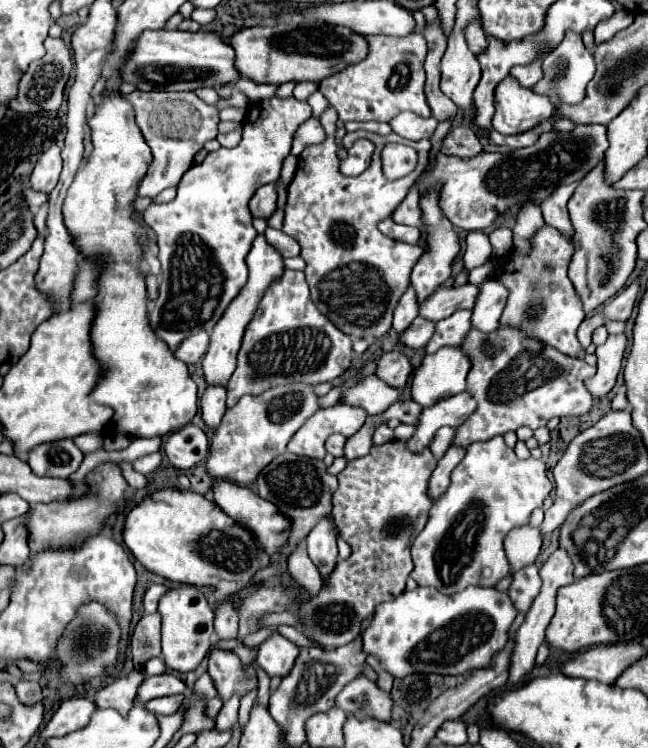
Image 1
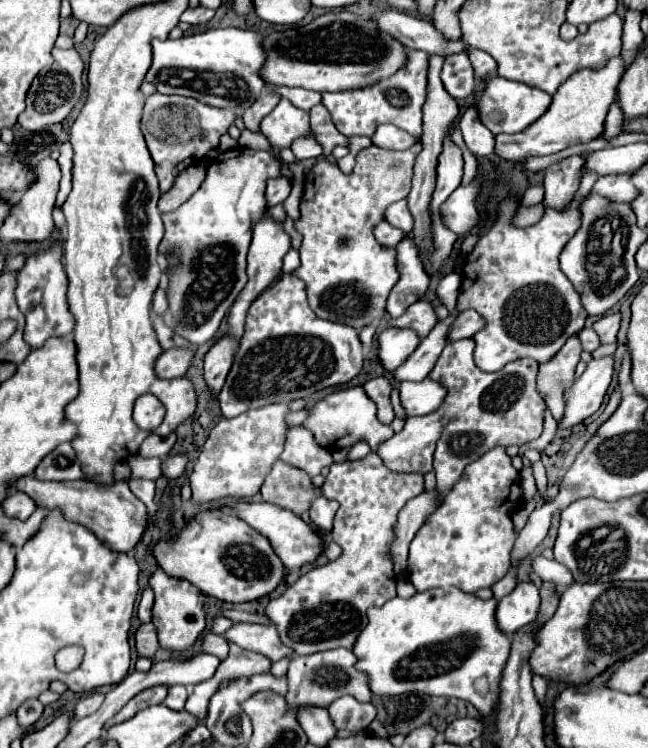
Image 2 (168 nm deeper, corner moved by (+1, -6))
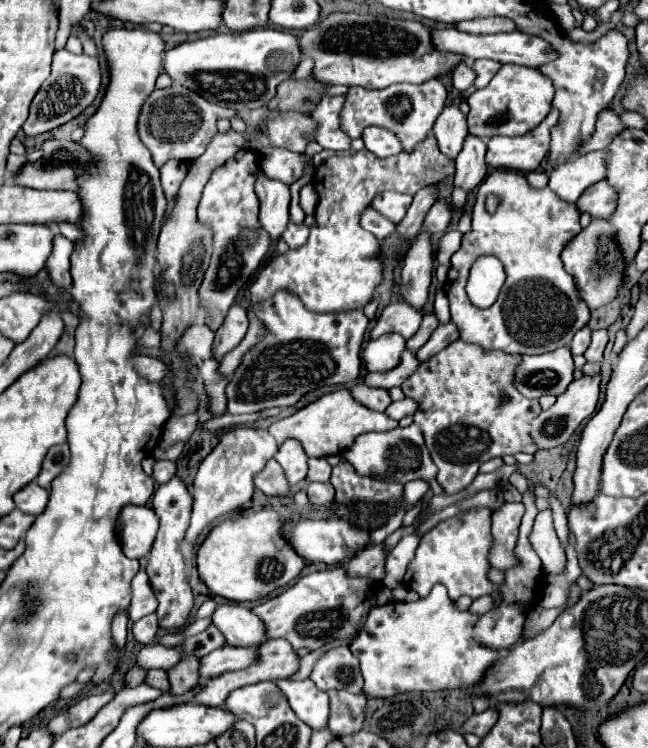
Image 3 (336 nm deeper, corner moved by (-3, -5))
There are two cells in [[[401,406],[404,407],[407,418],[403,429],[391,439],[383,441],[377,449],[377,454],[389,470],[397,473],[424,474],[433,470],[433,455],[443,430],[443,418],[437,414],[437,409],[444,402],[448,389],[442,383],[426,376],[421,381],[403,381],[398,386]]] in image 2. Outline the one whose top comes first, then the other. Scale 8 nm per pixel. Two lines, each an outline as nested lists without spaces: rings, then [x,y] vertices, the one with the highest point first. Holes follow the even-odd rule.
[[[430,376],[421,381],[403,381],[398,388],[401,406],[407,417],[437,412],[448,394],[447,387]]]
[[[437,412],[429,415],[407,417],[403,429],[396,433],[391,439],[383,441],[377,449],[377,454],[384,461],[389,470],[397,473],[424,474],[433,470],[433,455],[435,447],[440,440],[441,430],[443,430],[443,418]]]

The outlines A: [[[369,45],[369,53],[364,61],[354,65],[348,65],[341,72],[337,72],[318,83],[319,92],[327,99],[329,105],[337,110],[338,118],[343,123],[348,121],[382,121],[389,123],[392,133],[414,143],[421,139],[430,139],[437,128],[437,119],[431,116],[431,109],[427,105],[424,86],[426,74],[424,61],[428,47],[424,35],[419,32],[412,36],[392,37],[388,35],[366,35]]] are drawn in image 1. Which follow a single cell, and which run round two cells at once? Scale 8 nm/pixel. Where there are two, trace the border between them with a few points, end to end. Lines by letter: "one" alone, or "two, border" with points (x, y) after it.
A: two, border (430, 116), (418, 116), (412, 111), (405, 110), (388, 122)

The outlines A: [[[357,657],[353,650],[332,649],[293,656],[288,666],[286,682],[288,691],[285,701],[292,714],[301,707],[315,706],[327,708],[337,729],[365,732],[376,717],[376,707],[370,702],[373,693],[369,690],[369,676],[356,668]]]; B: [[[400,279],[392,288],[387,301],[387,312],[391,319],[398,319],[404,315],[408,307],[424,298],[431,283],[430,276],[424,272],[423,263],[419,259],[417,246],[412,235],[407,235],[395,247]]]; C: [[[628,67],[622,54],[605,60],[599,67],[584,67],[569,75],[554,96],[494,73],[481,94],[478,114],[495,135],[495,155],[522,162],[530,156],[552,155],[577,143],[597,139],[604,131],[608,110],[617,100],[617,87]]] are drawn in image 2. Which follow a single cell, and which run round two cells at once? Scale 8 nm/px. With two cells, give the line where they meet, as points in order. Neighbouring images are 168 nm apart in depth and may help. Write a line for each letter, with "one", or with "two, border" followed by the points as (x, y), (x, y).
A: two, border (369, 702), (360, 700), (351, 694), (344, 694), (326, 707)
B: one
C: two, border (552, 96), (548, 108), (530, 125), (518, 132), (498, 133), (495, 135)

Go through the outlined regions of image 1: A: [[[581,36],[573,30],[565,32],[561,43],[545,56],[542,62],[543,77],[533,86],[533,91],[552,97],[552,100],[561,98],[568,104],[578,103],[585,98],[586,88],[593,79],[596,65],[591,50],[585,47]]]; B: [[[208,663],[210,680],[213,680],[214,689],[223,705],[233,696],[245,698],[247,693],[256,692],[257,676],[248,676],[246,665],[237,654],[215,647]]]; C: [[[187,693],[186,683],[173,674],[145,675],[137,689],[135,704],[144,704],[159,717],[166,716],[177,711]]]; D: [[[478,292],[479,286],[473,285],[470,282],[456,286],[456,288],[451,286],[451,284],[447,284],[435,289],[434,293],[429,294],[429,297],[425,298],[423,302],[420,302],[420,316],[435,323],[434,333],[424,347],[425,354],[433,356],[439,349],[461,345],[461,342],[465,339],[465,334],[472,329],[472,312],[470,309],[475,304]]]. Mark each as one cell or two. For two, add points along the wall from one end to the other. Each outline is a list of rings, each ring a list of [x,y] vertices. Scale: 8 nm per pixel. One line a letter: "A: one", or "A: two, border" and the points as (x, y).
A: one
B: one
C: two, border (185, 694), (159, 696), (143, 703)
D: two, border (469, 310), (467, 308), (458, 308), (435, 323)

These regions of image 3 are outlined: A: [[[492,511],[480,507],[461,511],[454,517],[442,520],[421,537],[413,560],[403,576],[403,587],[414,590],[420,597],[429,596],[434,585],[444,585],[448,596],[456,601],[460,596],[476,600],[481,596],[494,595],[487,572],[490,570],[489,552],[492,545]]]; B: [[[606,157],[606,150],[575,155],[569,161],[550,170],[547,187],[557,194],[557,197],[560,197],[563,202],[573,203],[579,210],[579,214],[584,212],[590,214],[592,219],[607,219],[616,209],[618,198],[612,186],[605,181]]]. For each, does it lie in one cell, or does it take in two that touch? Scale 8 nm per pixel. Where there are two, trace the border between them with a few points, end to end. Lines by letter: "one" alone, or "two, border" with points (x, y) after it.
A: one
B: two, border (604, 179), (592, 183), (574, 203)

